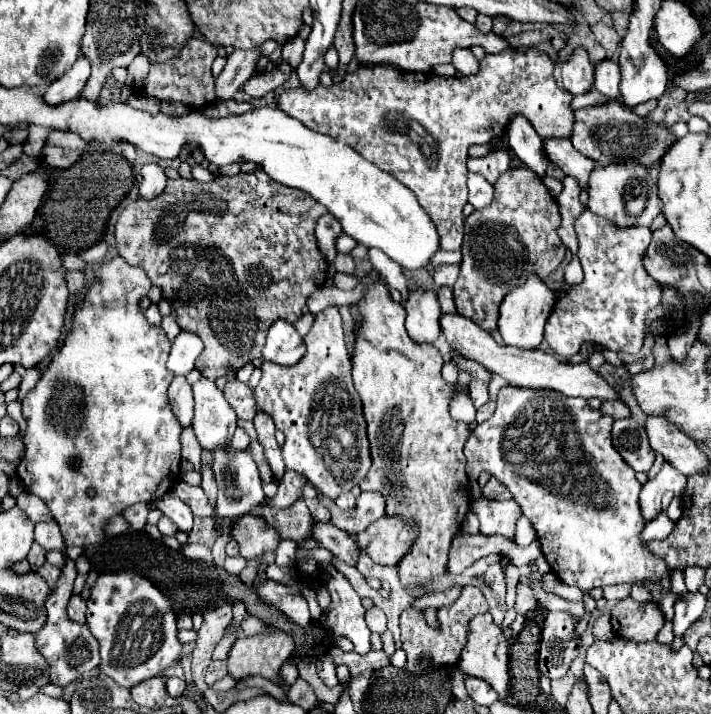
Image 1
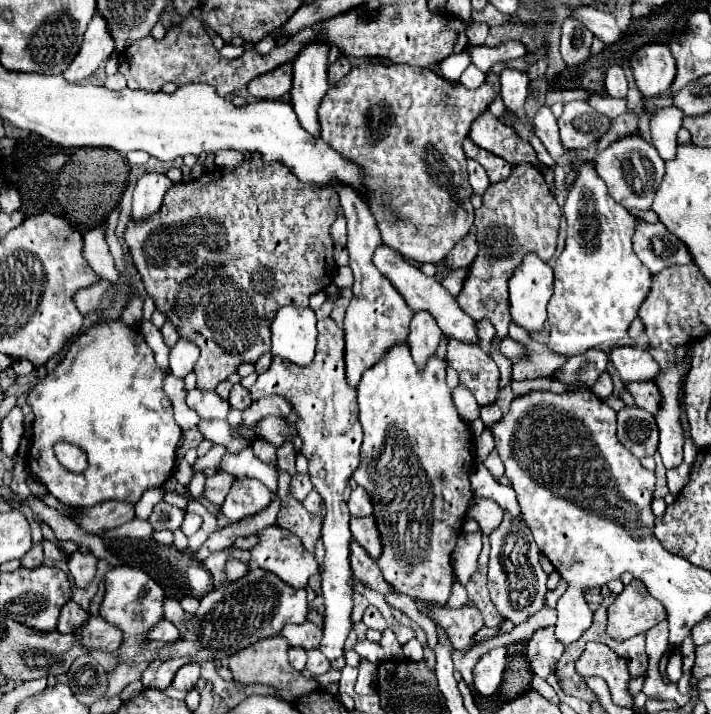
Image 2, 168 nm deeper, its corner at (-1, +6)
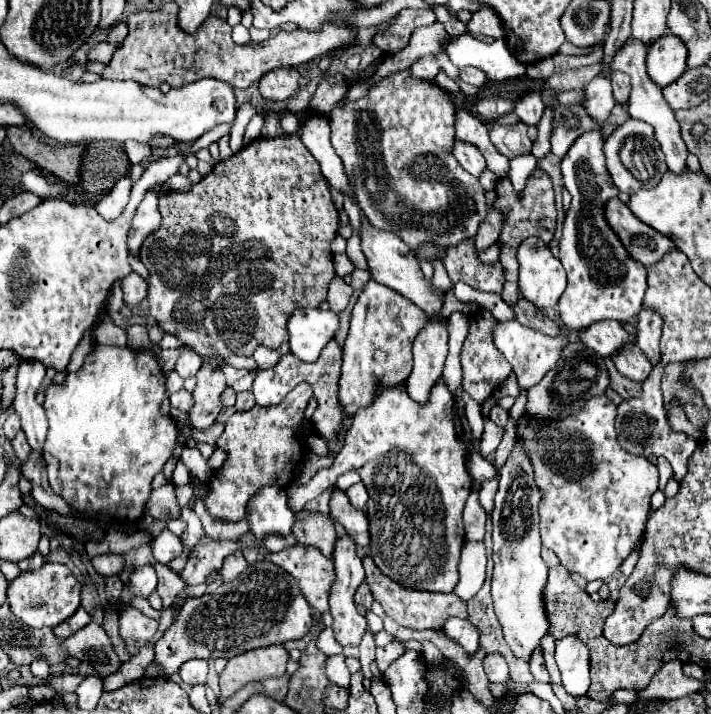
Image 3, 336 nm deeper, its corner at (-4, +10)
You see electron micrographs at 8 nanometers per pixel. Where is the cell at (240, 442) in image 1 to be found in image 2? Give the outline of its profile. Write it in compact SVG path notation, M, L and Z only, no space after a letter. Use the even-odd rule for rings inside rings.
M212 446L212 450L210 450L206 456L202 456L202 458L196 460L196 464L194 464L194 474L196 474L198 470L218 468L220 462L222 462L222 458L224 458L224 454L226 454L226 448L224 448L224 446Z

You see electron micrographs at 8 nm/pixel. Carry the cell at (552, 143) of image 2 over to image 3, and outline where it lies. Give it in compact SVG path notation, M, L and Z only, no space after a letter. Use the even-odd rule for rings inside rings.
M527 92L527 96L519 98L515 102L515 114L521 122L525 122L527 126L537 126L539 120L541 120L541 114L543 114L543 102L541 102L541 96L537 92Z

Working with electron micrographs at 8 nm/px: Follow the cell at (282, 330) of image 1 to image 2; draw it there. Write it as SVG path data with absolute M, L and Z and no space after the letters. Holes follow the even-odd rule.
M284 306L270 324L272 354L278 354L298 366L306 366L314 358L316 316L312 308Z

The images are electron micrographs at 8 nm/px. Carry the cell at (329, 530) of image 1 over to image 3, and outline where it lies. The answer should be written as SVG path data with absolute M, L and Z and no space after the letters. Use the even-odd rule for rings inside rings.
M371 556L363 558L363 566L365 566L365 580L373 592L373 598L383 606L385 614L389 618L393 618L397 624L407 626L407 628L415 628L415 630L425 630L425 628L441 628L443 622L449 616L459 616L465 618L467 616L467 604L451 594L439 594L439 592L419 592L419 590L411 590L411 588L403 588L401 584L395 584L391 578L387 578L371 560Z

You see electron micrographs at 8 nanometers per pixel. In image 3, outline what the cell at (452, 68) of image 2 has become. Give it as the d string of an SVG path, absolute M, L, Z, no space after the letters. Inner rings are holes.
M461 34L449 40L447 56L457 68L479 68L487 74L487 78L495 78L499 82L525 74L525 64L507 52L503 38L495 42L481 42L471 34Z

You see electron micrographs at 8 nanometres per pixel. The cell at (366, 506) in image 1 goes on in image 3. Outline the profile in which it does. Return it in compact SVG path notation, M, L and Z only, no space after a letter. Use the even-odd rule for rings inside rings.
M361 482L353 484L345 494L347 494L349 502L351 502L357 510L365 510L365 504L367 504L367 490L365 490L365 486L363 486Z

